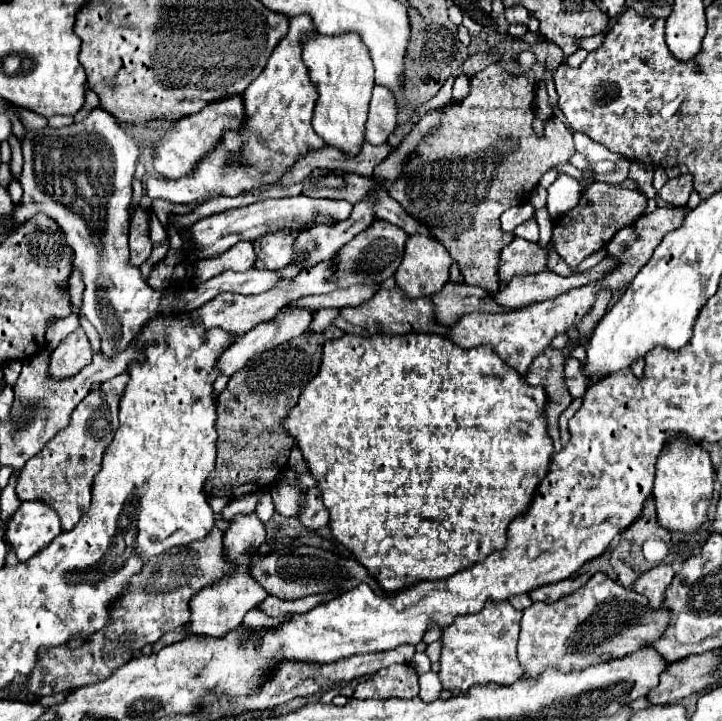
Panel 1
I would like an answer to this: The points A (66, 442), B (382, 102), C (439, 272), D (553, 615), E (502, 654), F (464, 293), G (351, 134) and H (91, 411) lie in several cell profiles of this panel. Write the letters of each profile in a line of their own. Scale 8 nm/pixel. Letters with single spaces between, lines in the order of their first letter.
A H
B
C
D
E
F
G

